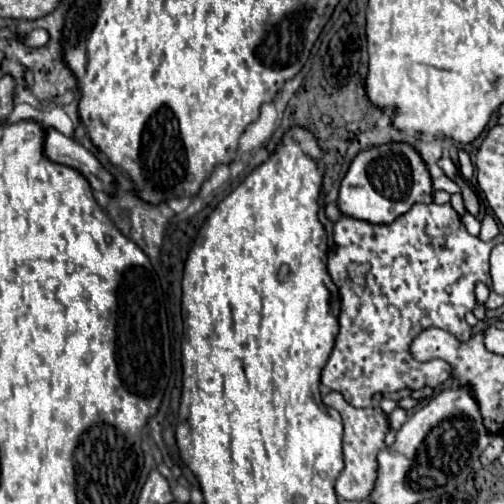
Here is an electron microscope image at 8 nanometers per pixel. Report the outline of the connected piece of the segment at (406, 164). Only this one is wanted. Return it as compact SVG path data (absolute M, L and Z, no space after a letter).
M389 142L363 150L351 162L343 182L337 206L343 216L365 220L371 224L389 224L409 212L417 202L433 200L431 174L421 156L401 142Z

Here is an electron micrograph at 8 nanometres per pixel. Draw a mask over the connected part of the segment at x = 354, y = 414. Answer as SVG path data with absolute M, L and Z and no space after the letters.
M329 392L327 396L323 396L323 402L341 414L343 426L345 426L345 436L343 436L345 468L337 478L335 490L343 500L365 500L365 498L369 498L369 494L375 488L377 454L381 448L385 448L385 442L383 442L385 432L381 430L381 426L387 424L387 418L379 408L355 408L355 406L351 406L339 392Z

